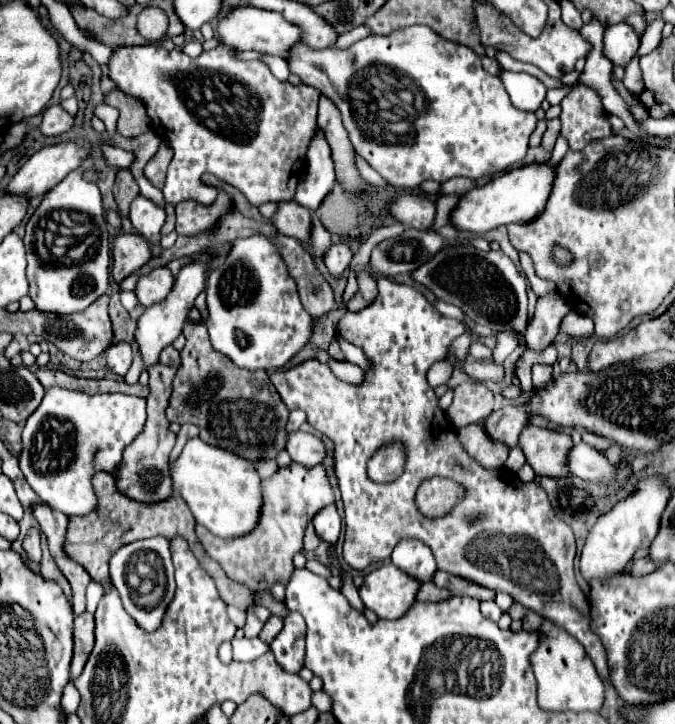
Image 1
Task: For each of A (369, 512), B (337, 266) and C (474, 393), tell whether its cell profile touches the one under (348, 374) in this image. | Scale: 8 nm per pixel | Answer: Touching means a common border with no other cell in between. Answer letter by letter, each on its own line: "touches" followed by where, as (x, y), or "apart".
A: touches (336, 375)
B: apart
C: apart

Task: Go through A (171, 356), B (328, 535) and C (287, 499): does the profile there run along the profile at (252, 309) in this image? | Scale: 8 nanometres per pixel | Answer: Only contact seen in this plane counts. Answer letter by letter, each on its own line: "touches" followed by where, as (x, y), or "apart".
A: apart
B: apart
C: apart

